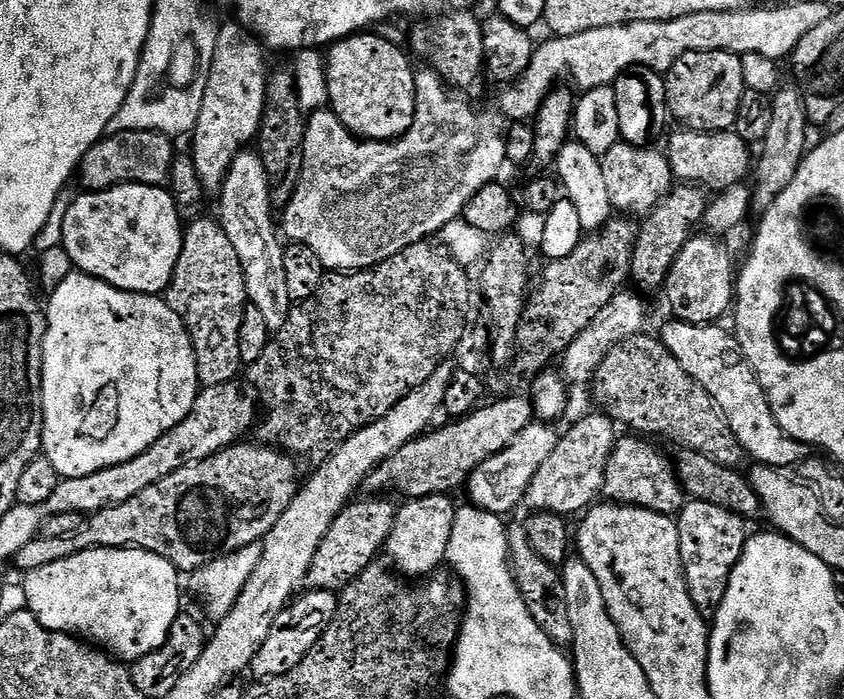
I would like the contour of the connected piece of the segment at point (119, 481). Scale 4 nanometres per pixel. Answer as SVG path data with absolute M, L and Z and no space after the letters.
M233 382L231 384L219 384L213 388L201 387L190 414L186 414L186 418L182 418L182 422L178 422L178 426L174 426L168 432L163 432L142 454L138 454L121 464L98 470L96 472L96 512L118 502L124 502L126 498L132 498L134 494L138 494L146 486L152 486L154 482L174 474L182 466L205 460L215 452L220 452L222 449L230 447L231 444L237 443L243 437L240 435L252 424L252 404L240 393L238 385L239 383Z

